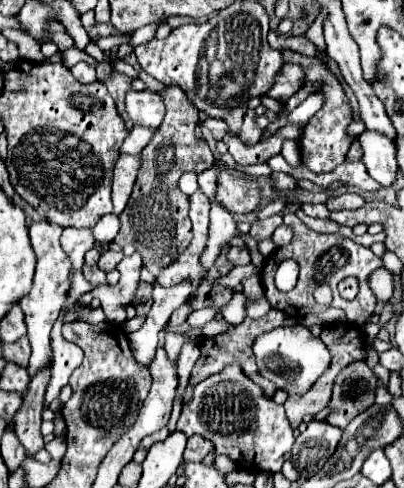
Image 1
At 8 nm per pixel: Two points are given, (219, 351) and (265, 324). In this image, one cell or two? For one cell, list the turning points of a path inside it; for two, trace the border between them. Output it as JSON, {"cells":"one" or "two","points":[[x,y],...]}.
{"cells":"one","points":[[242,342]]}

